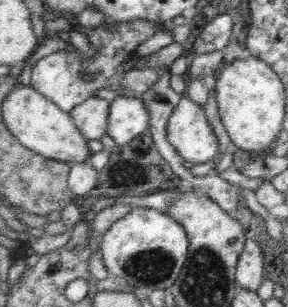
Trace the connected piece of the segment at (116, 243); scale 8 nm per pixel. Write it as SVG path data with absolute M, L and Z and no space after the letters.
M136 207L110 225L100 237L99 254L108 270L128 286L165 290L174 285L188 257L189 241L184 228L166 212Z

